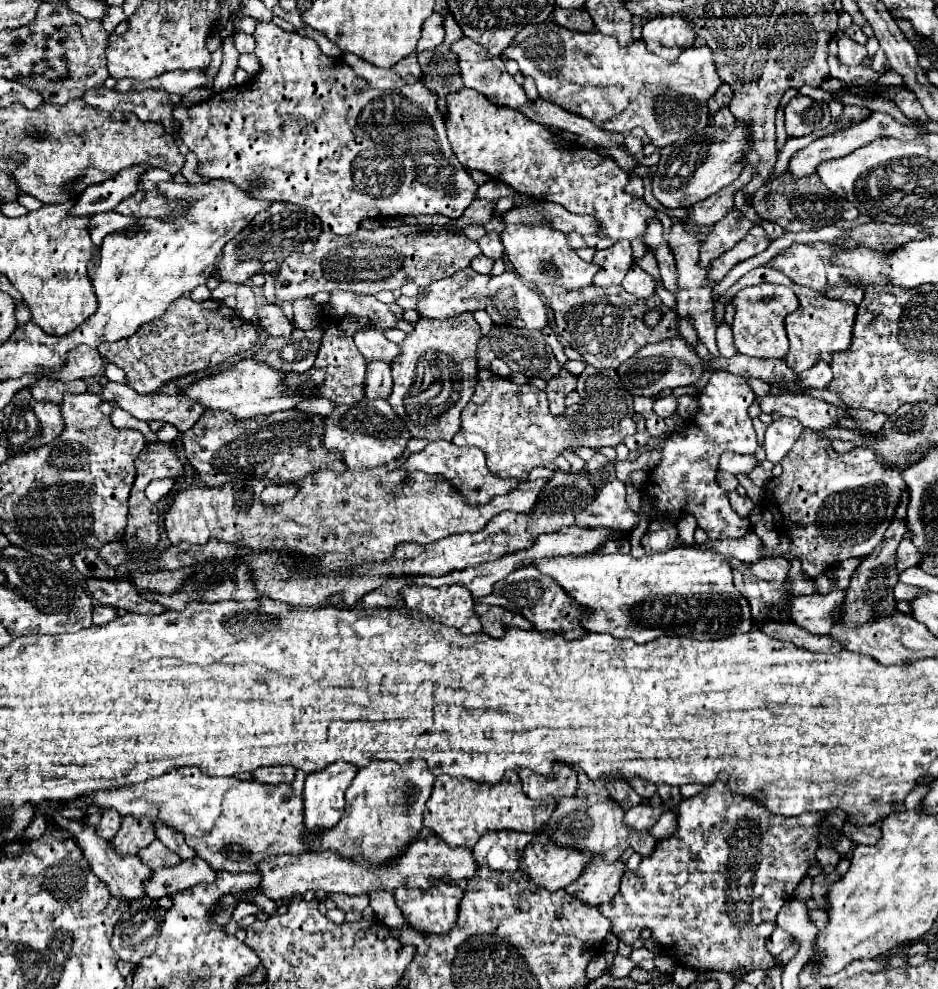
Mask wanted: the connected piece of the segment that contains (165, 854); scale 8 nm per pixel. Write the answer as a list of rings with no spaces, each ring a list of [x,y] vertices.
[[[154,839],[152,845],[148,845],[146,849],[142,849],[142,851],[138,853],[138,857],[140,857],[152,871],[156,871],[156,869],[160,869],[160,867],[174,867],[174,865],[178,865],[178,863],[182,861],[180,857],[176,857],[176,853],[172,853],[170,849],[164,849],[164,845],[162,845],[160,839]]]

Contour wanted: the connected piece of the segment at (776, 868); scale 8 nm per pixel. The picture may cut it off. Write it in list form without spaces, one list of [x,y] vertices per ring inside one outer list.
[[[726,773],[720,775],[716,785],[704,787],[704,791],[700,791],[696,797],[684,799],[680,803],[676,833],[672,837],[664,839],[664,841],[658,841],[652,857],[644,857],[640,867],[636,869],[636,873],[634,871],[624,873],[622,883],[620,883],[620,891],[616,893],[616,897],[610,903],[600,905],[600,911],[602,911],[602,915],[606,915],[610,919],[612,933],[628,945],[632,945],[640,937],[642,929],[650,929],[654,941],[658,943],[660,953],[676,959],[678,965],[684,965],[684,967],[690,967],[690,969],[696,969],[696,971],[726,971],[726,973],[732,973],[732,971],[738,971],[738,969],[744,969],[744,967],[746,967],[748,973],[756,971],[756,969],[766,971],[774,965],[774,957],[766,951],[764,941],[776,929],[776,915],[782,909],[782,905],[786,903],[786,897],[790,899],[790,891],[794,891],[798,887],[798,883],[808,875],[808,869],[816,863],[816,857],[814,857],[814,853],[818,849],[816,835],[818,835],[818,823],[822,821],[824,815],[822,813],[804,813],[804,815],[798,815],[798,817],[772,815],[760,803],[756,803],[752,799],[746,799],[746,797],[740,797],[740,795],[728,793],[726,787],[724,787],[724,781],[726,781]]]

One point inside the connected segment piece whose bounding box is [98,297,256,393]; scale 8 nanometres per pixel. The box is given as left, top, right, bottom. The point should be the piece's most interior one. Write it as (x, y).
(192, 336)

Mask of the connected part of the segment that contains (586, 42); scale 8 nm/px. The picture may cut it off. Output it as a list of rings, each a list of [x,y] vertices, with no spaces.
[[[552,21],[526,25],[516,37],[514,45],[504,49],[504,57],[518,61],[520,73],[530,75],[538,87],[538,95],[570,113],[590,119],[598,129],[608,133],[630,133],[632,127],[642,127],[654,147],[666,147],[670,135],[698,133],[710,125],[708,99],[712,99],[722,85],[712,61],[712,49],[688,47],[676,61],[664,61],[650,53],[644,41],[634,41],[628,47],[620,47],[618,41],[604,33],[576,33],[562,29]]]

